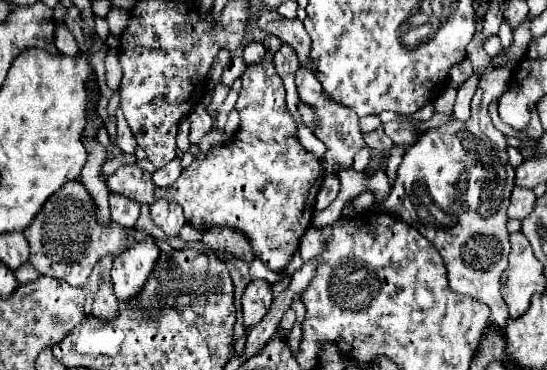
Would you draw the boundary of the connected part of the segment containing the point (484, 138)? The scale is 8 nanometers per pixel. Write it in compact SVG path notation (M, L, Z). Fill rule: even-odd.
M494 67L482 73L482 81L472 99L472 117L468 123L450 121L438 129L430 129L418 137L414 145L406 149L406 155L396 171L396 181L382 209L390 215L404 219L408 225L416 227L442 255L450 289L486 303L490 307L490 325L496 329L506 327L508 307L500 295L500 277L508 269L508 253L510 253L510 233L506 231L508 215L506 207L510 205L510 193L514 189L514 167L508 163L506 155L506 139L492 125L488 115L488 105L492 99L498 99L510 81L510 71L504 67Z

